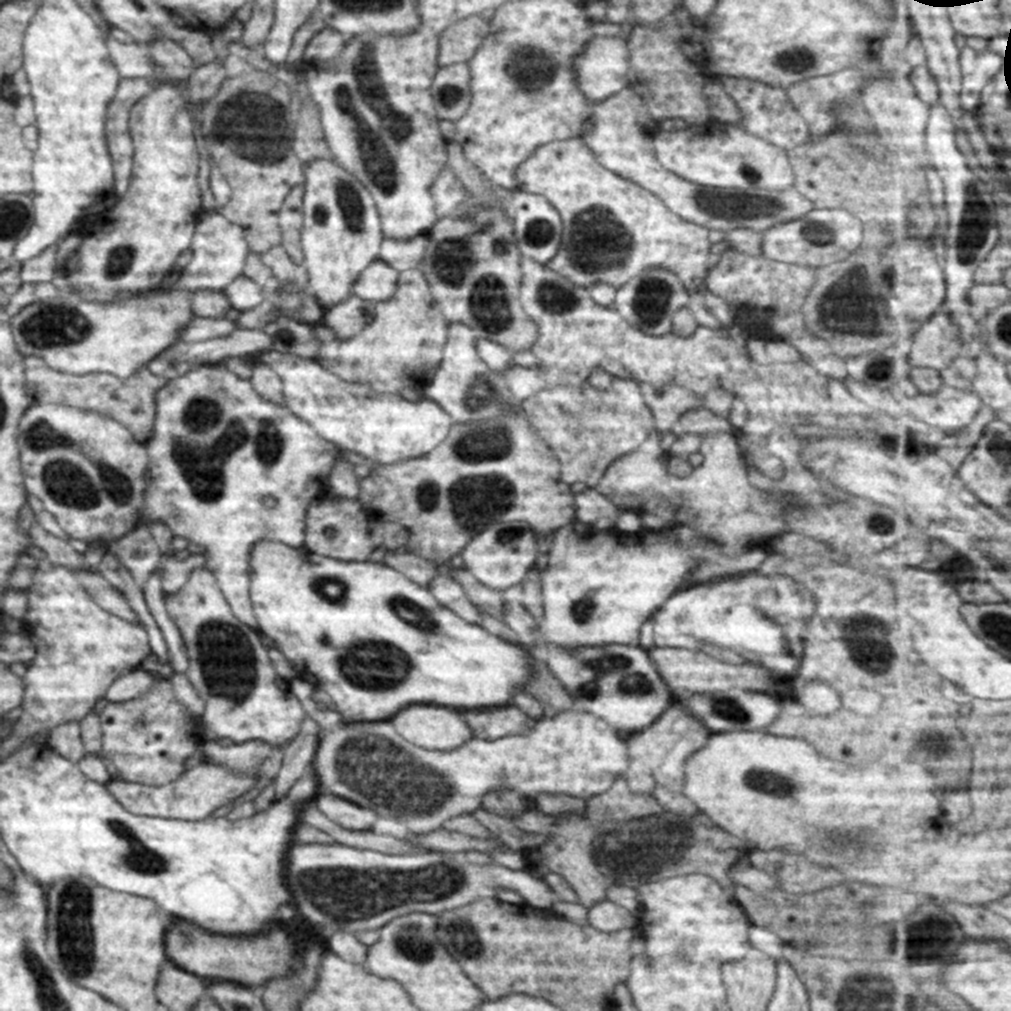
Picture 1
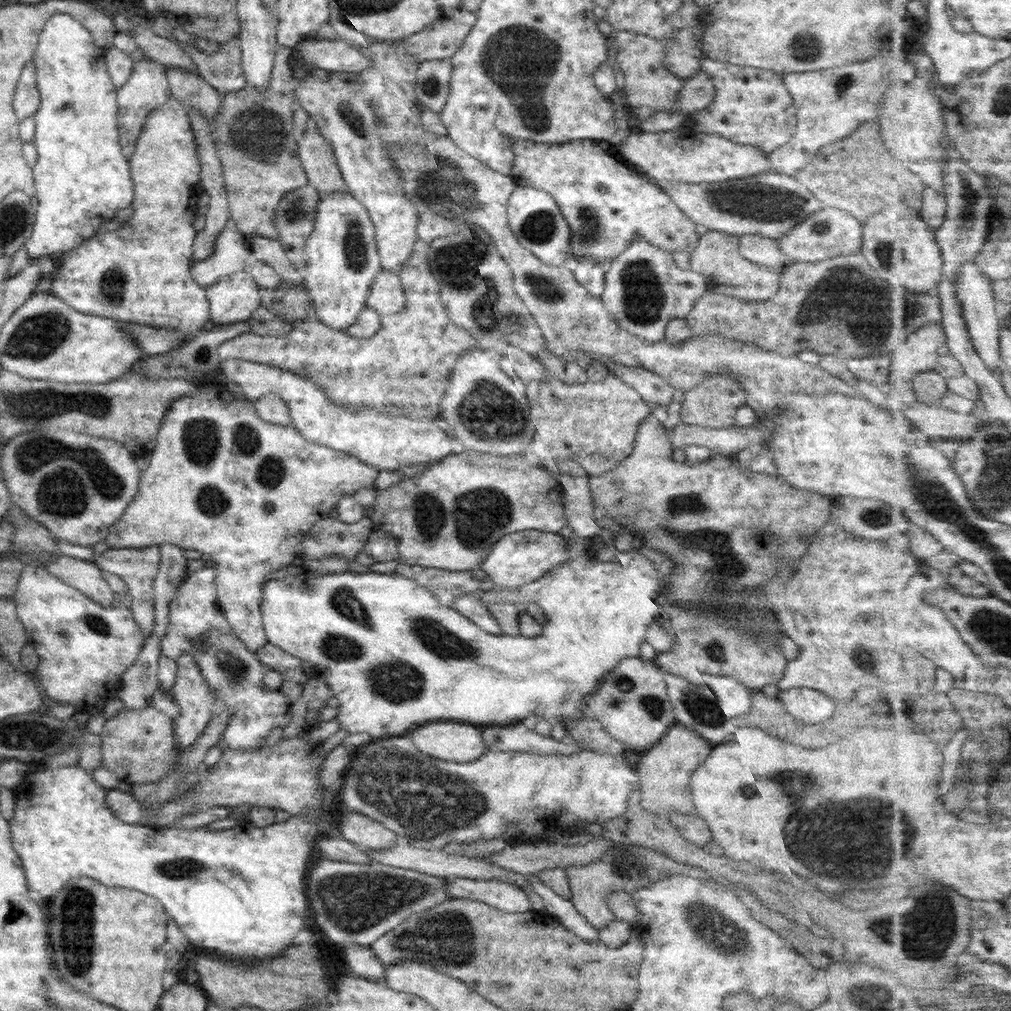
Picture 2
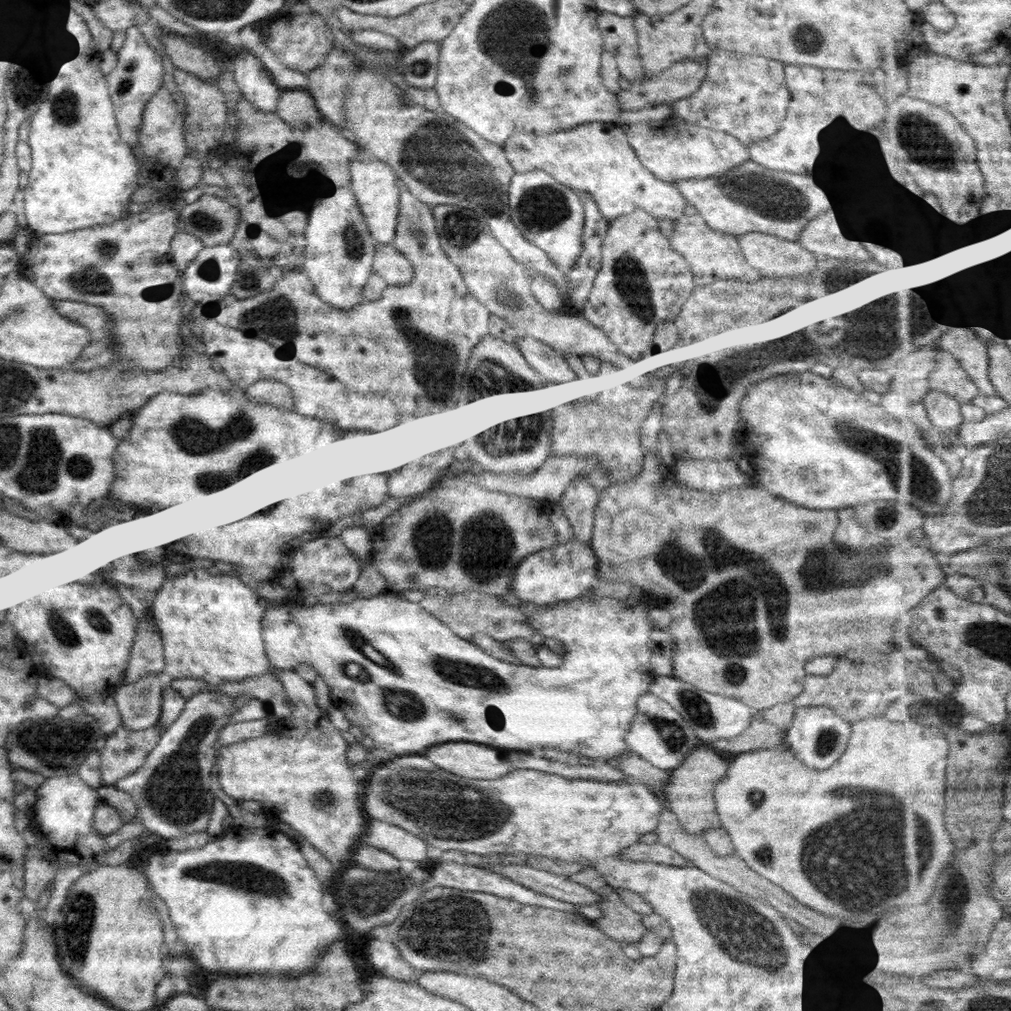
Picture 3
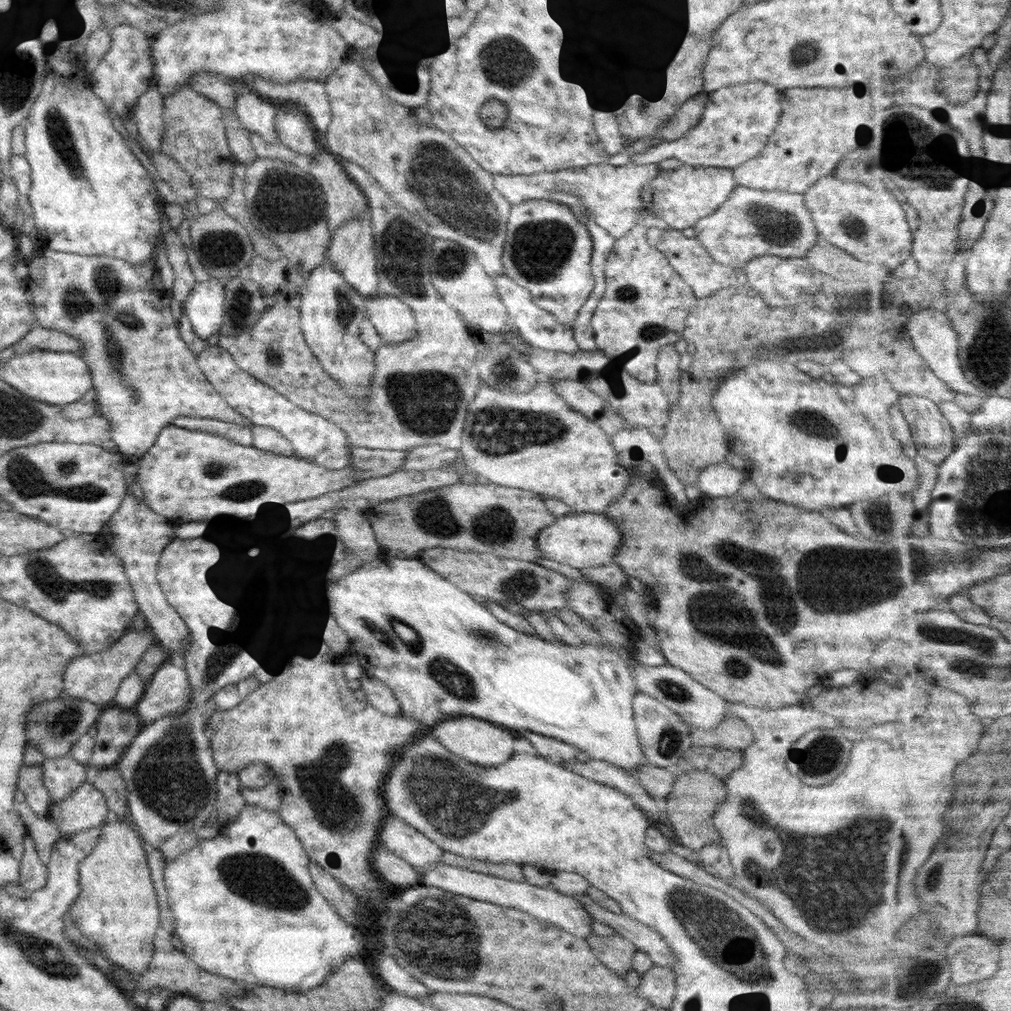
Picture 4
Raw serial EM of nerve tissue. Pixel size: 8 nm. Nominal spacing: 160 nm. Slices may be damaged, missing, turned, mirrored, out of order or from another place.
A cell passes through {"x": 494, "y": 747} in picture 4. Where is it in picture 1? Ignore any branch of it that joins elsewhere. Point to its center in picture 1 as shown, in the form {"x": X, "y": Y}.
{"x": 433, "y": 727}

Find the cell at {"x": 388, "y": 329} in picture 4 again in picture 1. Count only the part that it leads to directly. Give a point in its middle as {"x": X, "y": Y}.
{"x": 377, "y": 283}

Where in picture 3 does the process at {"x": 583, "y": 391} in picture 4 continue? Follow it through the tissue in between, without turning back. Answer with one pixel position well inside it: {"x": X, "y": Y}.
{"x": 550, "y": 364}

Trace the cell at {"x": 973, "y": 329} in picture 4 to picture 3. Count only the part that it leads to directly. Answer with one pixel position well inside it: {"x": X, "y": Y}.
{"x": 1008, "y": 373}

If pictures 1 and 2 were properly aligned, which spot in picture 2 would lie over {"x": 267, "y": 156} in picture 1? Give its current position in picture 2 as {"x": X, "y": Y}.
{"x": 271, "y": 163}

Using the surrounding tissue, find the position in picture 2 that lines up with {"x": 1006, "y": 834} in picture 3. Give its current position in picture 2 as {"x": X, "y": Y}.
{"x": 992, "y": 825}

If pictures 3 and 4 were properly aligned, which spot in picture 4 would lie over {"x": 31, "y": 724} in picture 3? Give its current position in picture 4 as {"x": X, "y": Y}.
{"x": 27, "y": 697}

